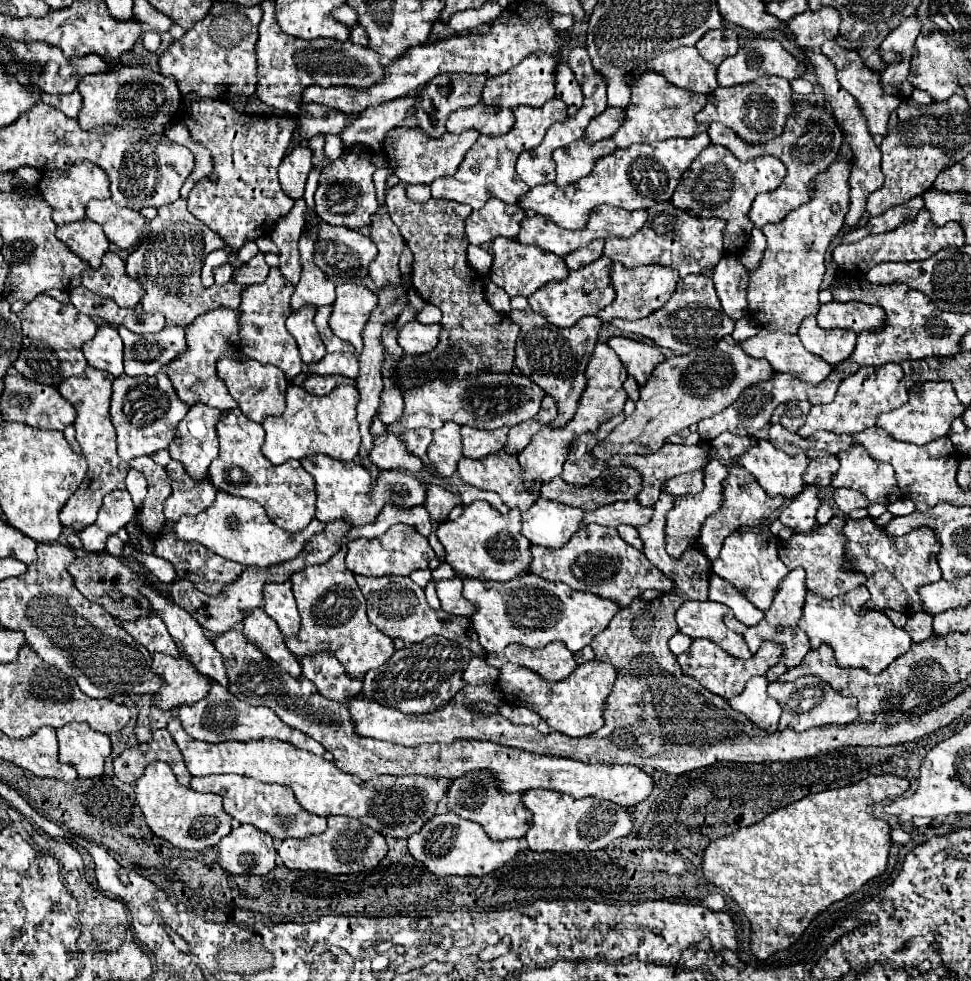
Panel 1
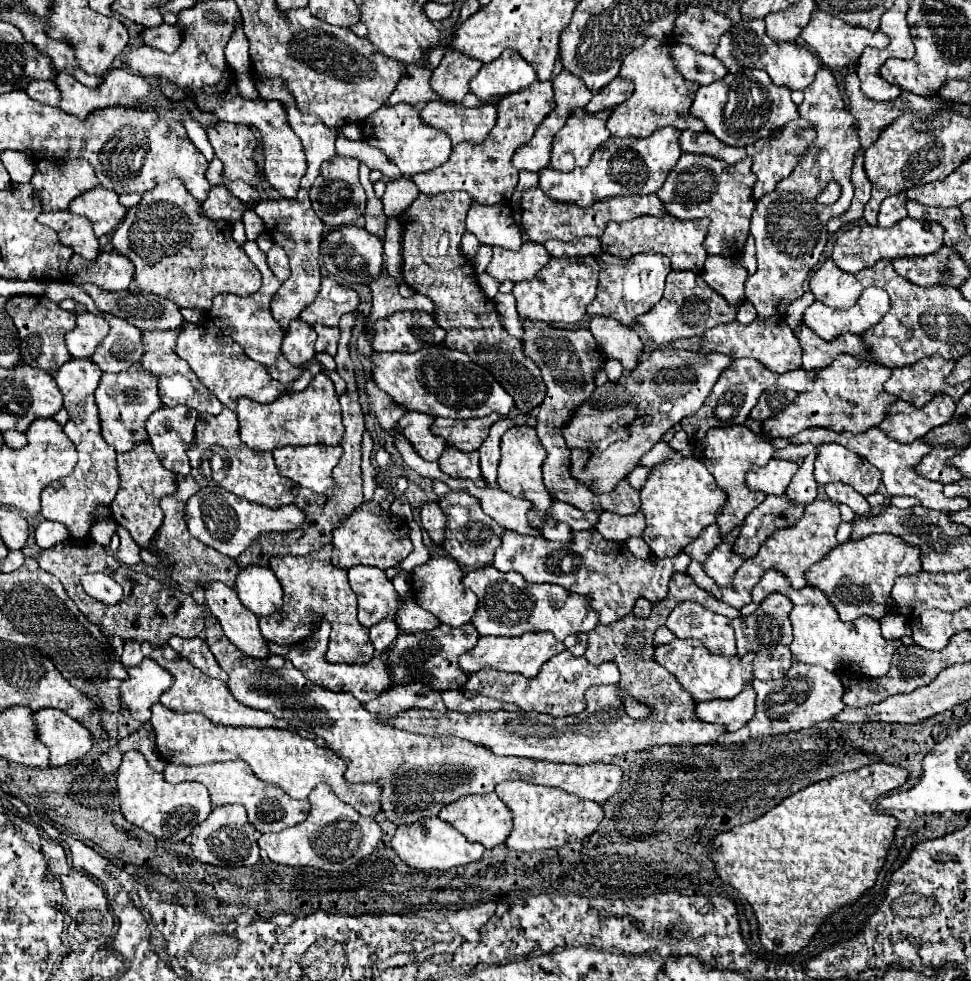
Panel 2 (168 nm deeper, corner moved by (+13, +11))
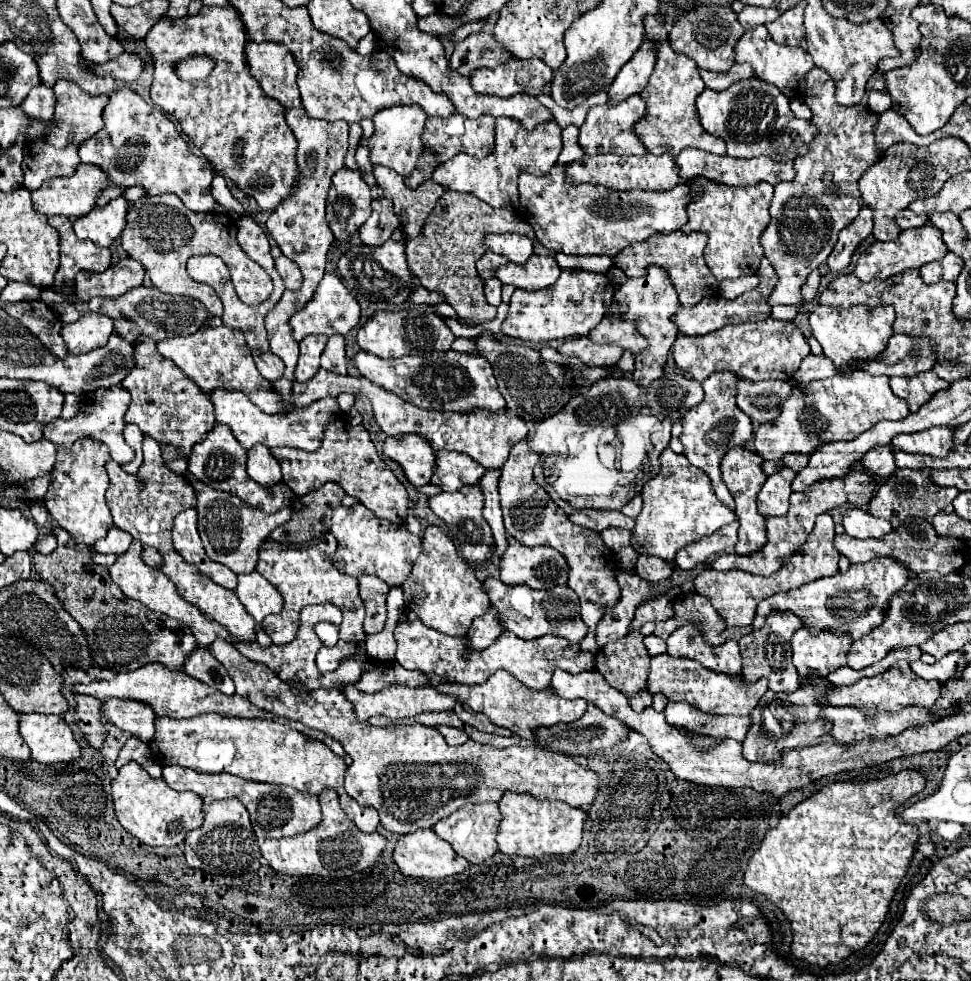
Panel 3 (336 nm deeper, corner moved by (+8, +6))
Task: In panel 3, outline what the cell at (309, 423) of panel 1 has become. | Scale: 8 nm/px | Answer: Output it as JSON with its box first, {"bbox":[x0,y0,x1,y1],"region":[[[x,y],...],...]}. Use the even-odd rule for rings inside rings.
{"bbox":[209,389,341,451],"region":[[[219,389],[219,391],[213,391],[213,395],[209,399],[215,405],[217,423],[229,425],[243,449],[251,449],[253,445],[261,443],[269,449],[295,447],[295,449],[303,449],[303,451],[315,451],[315,449],[319,449],[319,445],[323,441],[325,425],[329,425],[329,421],[335,421],[341,417],[341,407],[337,405],[337,399],[331,399],[331,397],[315,401],[313,405],[307,405],[301,409],[291,409],[287,413],[277,413],[277,415],[267,415],[267,413],[259,411],[259,407],[255,407],[241,391]]]}

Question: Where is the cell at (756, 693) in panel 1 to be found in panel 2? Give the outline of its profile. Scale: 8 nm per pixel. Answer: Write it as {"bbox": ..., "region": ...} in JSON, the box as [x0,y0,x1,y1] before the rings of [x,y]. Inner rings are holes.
{"bbox":[696,686,756,732],"region":[[[748,686],[736,700],[714,700],[714,702],[698,702],[696,716],[702,722],[720,724],[726,732],[740,730],[754,716],[756,694],[752,686]]]}

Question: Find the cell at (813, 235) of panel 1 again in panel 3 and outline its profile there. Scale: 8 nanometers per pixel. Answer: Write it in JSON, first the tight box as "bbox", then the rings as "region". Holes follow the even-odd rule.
{"bbox":[761,67,881,307],"region":[[[815,67],[809,71],[803,101],[813,111],[811,123],[817,127],[817,133],[809,153],[795,161],[795,179],[775,187],[769,207],[771,221],[761,233],[761,247],[777,273],[777,285],[769,295],[769,307],[779,303],[801,303],[801,285],[805,283],[805,277],[827,261],[837,243],[839,231],[849,225],[861,209],[861,193],[857,189],[857,181],[861,179],[863,171],[881,157],[873,139],[877,113],[865,105],[839,105],[835,101],[835,85],[823,69]],[[827,171],[835,173],[837,193],[829,193],[829,189],[823,187],[823,175]]]}

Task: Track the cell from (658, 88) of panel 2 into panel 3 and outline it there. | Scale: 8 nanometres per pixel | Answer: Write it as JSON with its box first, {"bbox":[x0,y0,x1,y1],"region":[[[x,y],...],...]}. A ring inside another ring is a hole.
{"bbox":[633,15,725,157],"region":[[[651,15],[645,17],[644,23],[645,39],[649,41],[649,37],[657,37],[657,65],[653,67],[647,87],[640,94],[647,105],[645,117],[641,117],[641,121],[637,121],[633,131],[637,133],[637,137],[645,145],[645,149],[655,155],[669,153],[669,155],[677,157],[681,153],[681,149],[685,149],[685,147],[697,147],[697,149],[705,149],[709,153],[725,155],[725,141],[705,133],[705,129],[697,121],[695,101],[701,95],[701,91],[705,89],[705,85],[697,73],[697,65],[693,61],[689,61],[689,57],[673,53],[669,39],[667,39],[669,25],[661,25],[661,21],[657,21]]]}

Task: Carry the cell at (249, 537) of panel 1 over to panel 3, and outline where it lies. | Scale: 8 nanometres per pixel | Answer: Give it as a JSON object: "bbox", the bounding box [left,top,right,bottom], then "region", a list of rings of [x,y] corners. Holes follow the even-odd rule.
{"bbox":[185,473,291,573],"region":[[[191,473],[185,475],[195,493],[197,493],[197,503],[195,509],[199,513],[199,535],[201,541],[205,545],[207,555],[217,561],[227,565],[233,573],[251,573],[257,565],[257,549],[259,545],[269,537],[269,533],[287,523],[291,519],[291,509],[279,509],[277,513],[265,515],[259,509],[253,509],[251,505],[245,505],[245,501],[241,501],[237,495],[233,493],[225,493],[225,491],[217,491],[217,489],[209,489],[205,483],[197,481]]]}

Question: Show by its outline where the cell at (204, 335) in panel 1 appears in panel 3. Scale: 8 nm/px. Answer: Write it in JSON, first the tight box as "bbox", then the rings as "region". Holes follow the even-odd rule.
{"bbox":[121,341,215,455],"region":[[[141,341],[135,347],[135,367],[121,381],[121,387],[129,389],[131,405],[125,415],[125,423],[137,423],[145,435],[151,435],[157,443],[169,443],[181,447],[183,455],[189,455],[191,445],[205,439],[205,435],[215,427],[213,403],[189,377],[173,365],[167,357],[157,353],[155,341]]]}

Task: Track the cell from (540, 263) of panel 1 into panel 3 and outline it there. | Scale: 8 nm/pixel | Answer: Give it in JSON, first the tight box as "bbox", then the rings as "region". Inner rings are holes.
{"bbox":[495,255,561,291],"region":[[[533,255],[529,257],[529,261],[525,265],[517,265],[517,263],[509,263],[503,265],[495,271],[495,277],[501,283],[509,283],[527,291],[537,291],[543,287],[553,285],[553,281],[557,281],[561,273],[561,267],[557,265],[557,261],[553,257],[539,257]]]}

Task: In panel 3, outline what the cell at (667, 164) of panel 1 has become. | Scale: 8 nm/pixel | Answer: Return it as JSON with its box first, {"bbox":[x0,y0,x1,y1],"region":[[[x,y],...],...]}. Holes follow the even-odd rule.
{"bbox":[565,153,679,191],"region":[[[651,153],[645,155],[601,155],[601,157],[583,157],[569,165],[565,165],[565,181],[567,183],[591,183],[601,185],[613,191],[633,191],[633,189],[645,189],[645,191],[665,191],[673,189],[679,183],[677,163],[675,157],[661,155],[655,157]]]}

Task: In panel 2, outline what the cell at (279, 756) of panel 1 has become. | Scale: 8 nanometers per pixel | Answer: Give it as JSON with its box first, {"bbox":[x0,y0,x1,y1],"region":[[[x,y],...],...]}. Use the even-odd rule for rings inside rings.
{"bbox":[150,704,380,816],"region":[[[162,704],[152,706],[150,724],[156,734],[156,748],[166,762],[198,766],[226,760],[244,760],[260,780],[280,786],[292,798],[308,798],[316,784],[326,782],[342,802],[350,804],[362,816],[376,816],[380,812],[380,788],[376,784],[348,784],[344,780],[344,762],[330,748],[316,746],[314,740],[302,738],[290,730],[212,724],[202,714],[176,714]]]}

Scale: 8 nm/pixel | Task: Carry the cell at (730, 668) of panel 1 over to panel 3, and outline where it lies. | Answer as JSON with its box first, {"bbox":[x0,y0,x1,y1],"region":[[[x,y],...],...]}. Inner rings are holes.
{"bbox":[649,653,767,715],"region":[[[669,653],[651,657],[651,669],[649,669],[649,693],[663,693],[671,701],[685,701],[703,713],[711,715],[751,715],[753,707],[759,703],[759,699],[767,691],[767,681],[755,681],[749,683],[743,677],[725,677],[723,673],[713,673],[711,669],[703,669],[693,659],[687,657],[671,657]]]}

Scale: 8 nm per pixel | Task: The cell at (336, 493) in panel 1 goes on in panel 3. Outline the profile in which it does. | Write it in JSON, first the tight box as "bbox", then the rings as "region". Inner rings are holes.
{"bbox":[271,416,410,523],"region":[[[341,416],[339,421],[333,421],[333,426],[327,427],[327,435],[323,437],[323,443],[317,451],[305,453],[299,449],[281,447],[273,449],[271,453],[281,463],[283,481],[299,497],[319,489],[327,481],[335,481],[381,519],[403,523],[408,515],[410,504],[408,493],[385,461],[377,455],[377,449],[363,425],[355,427]]]}

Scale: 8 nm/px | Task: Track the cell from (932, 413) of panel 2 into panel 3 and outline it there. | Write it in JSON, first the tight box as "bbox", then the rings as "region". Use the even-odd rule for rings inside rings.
{"bbox":[891,425,955,457],"region":[[[939,425],[933,429],[925,429],[921,433],[893,437],[891,443],[895,449],[905,453],[925,453],[933,457],[945,457],[953,447],[953,435],[955,429],[945,429]]]}

